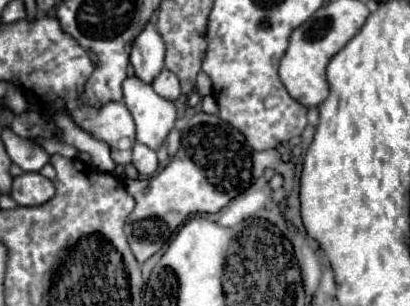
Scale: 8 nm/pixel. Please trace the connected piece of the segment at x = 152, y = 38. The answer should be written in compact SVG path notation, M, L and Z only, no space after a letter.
M151 19L133 41L131 65L135 69L135 75L145 83L151 83L163 69L163 57L165 57L163 37L159 37L155 21Z

